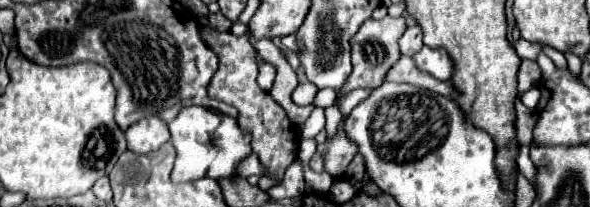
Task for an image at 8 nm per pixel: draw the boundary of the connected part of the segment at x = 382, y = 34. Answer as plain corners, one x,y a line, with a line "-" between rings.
385,16
383,20
365,20
363,26
357,30
357,34
351,38
351,52
353,52
353,72
349,76
349,80
345,82
345,88
341,88
341,92
337,92
337,100
333,102
331,108
325,108
325,116
327,116
327,136
331,136
337,130
339,124
339,98
343,98
347,92
355,90
355,88
379,88
385,82
385,74
387,70
401,58
399,54
399,44
397,40
401,38
401,34
405,32
405,18
391,18

